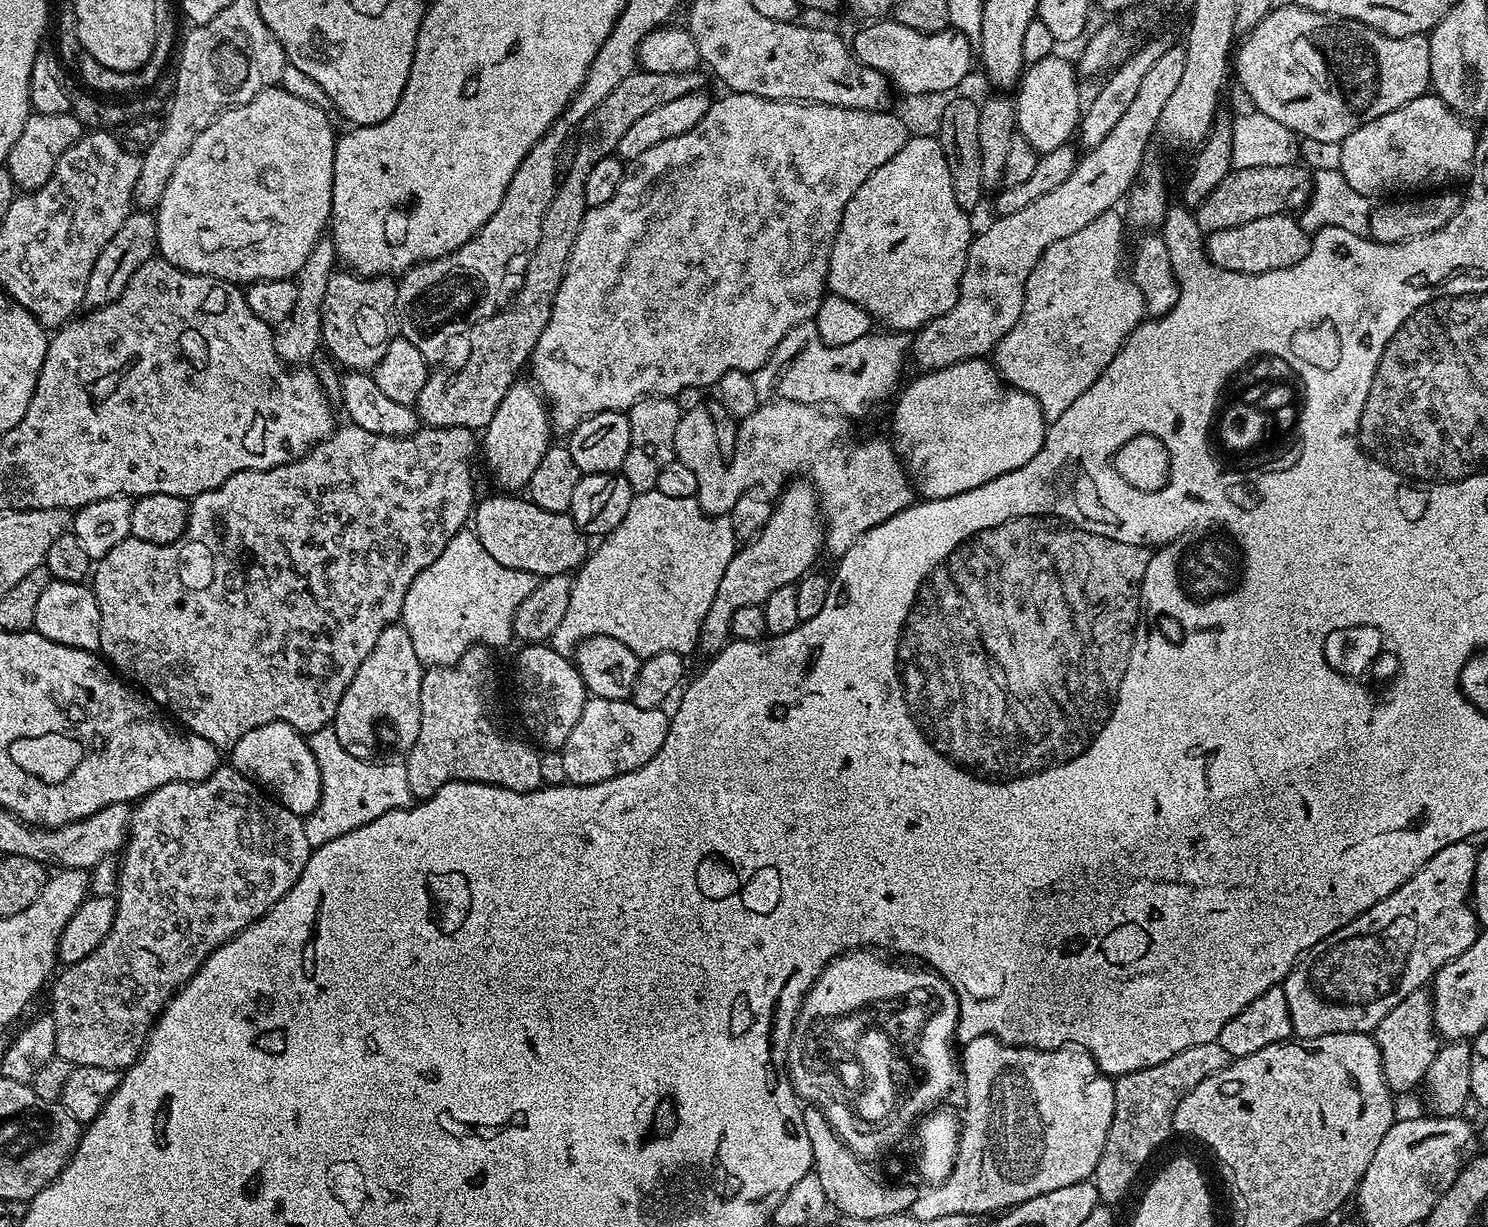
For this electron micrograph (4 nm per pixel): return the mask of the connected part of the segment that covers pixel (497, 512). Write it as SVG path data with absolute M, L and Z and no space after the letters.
M516 494L496 495L500 496L488 496L485 500L483 497L474 508L476 537L494 562L502 562L502 566L510 570L522 570L529 577L543 578L575 573L588 559L589 541L571 515L547 512Z

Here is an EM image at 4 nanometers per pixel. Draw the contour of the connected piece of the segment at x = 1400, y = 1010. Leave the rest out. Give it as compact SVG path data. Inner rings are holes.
M1421 990L1402 998L1402 1002L1398 1002L1398 1006L1394 1006L1394 1010L1390 1010L1382 1022L1378 1022L1374 1035L1388 1089L1393 1094L1400 1094L1410 1091L1415 1084L1423 1085L1424 1076L1430 1070L1430 1062L1434 1062L1442 1043L1436 1031L1431 995Z

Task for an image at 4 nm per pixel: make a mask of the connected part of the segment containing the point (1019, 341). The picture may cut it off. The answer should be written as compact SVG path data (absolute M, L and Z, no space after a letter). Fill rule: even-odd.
M1113 210L1098 214L1090 226L1082 226L1076 234L1054 242L1045 250L1026 282L1018 322L996 343L996 371L1012 387L1035 398L1045 421L1062 418L1062 413L1082 395L1082 390L1090 390L1098 382L1098 374L1110 366L1128 335L1146 319L1142 290L1125 273L1124 276L1120 273L1120 242L1126 220L1118 213Z

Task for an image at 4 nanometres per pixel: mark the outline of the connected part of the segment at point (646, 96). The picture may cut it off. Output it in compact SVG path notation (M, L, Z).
M637 70L630 74L630 78L622 78L622 83L612 93L606 94L606 98L602 98L590 114L586 114L578 129L580 141L576 144L572 165L557 183L550 206L546 206L546 214L542 218L542 238L538 238L538 246L534 246L534 254L528 259L528 269L522 277L524 285L516 301L508 309L505 307L497 315L469 324L463 332L450 338L442 359L429 371L426 386L422 386L422 394L418 394L414 405L416 415L427 427L487 428L490 418L494 418L494 410L498 410L498 402L506 398L506 390L516 383L521 375L520 367L529 363L542 330L546 330L546 322L550 322L552 299L564 277L584 213L589 209L586 178L590 175L590 169L602 162L602 158L615 153L618 142L622 142L622 134L626 134L626 130L630 130L630 125L638 122L642 114L654 110L654 106L674 102L687 92L701 91L705 85L700 75L699 71L654 74Z

